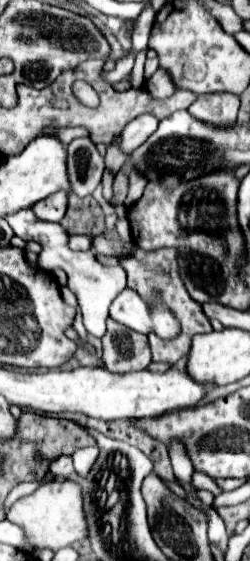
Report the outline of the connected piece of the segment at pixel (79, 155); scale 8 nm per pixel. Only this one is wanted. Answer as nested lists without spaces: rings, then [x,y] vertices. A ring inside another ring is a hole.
[[[74,138],[68,144],[68,176],[74,194],[84,198],[96,190],[104,172],[104,158],[90,138]]]

